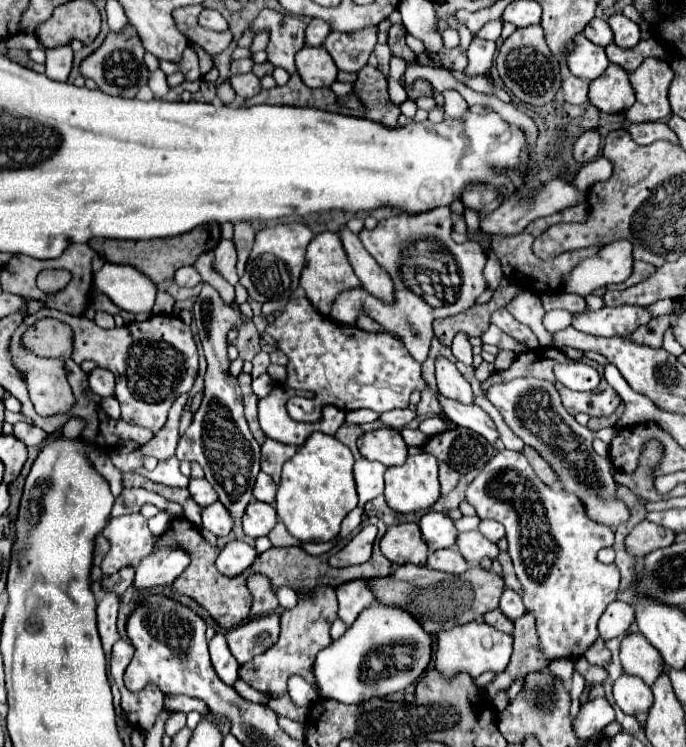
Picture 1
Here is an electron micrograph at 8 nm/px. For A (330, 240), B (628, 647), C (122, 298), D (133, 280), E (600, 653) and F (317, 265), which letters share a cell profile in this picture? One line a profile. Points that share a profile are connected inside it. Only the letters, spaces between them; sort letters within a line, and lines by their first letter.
A F
B
C D
E

